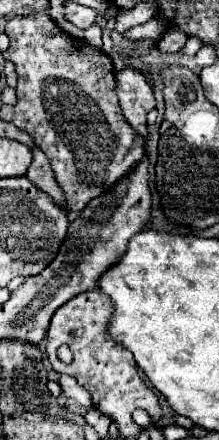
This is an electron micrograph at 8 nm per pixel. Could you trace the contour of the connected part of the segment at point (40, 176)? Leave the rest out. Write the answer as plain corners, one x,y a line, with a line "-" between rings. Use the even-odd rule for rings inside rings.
34,147
34,149
32,149
32,155
34,155
34,159
32,159
32,165
28,167
26,177
28,177
38,189
42,189
44,193
48,193
56,205
64,207
64,193
60,193
60,187
58,187
56,181
54,181
54,173
52,173
52,169
50,169
50,163
48,163
44,151
40,151
38,147

